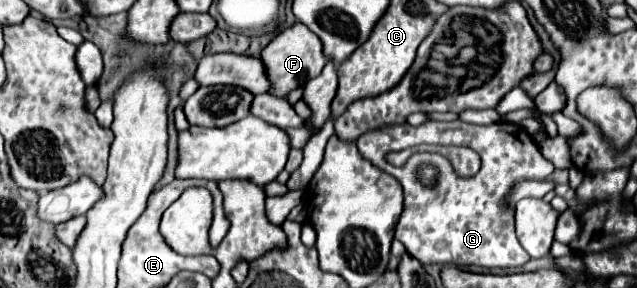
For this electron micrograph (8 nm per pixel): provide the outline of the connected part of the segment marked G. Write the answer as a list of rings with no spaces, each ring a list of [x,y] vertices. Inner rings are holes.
[[[460,119],[426,121],[418,127],[402,123],[382,127],[382,131],[368,131],[356,145],[366,159],[396,177],[404,187],[404,211],[398,221],[398,241],[402,241],[406,251],[424,265],[480,265],[492,269],[522,267],[530,259],[516,239],[514,209],[510,209],[506,201],[508,191],[520,179],[548,179],[554,165],[540,153],[538,145],[522,125],[504,121],[492,125],[470,125]],[[420,143],[470,147],[480,155],[482,167],[474,177],[460,179],[454,171],[442,171],[440,155],[416,153],[404,167],[392,167],[382,159],[382,153],[401,151]],[[420,165],[436,167],[438,177],[434,185],[428,187],[418,181]]]

